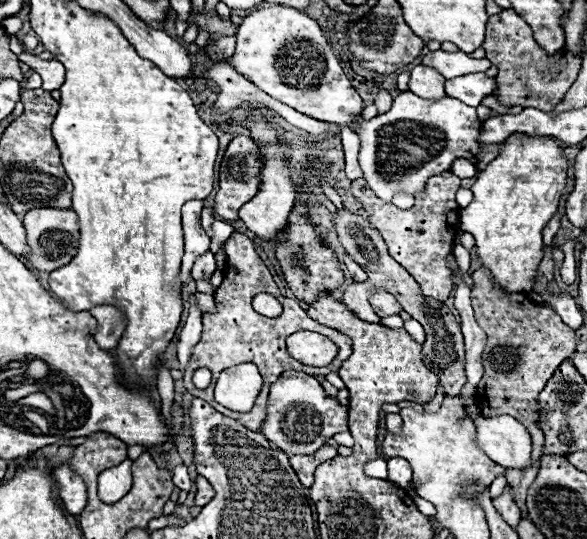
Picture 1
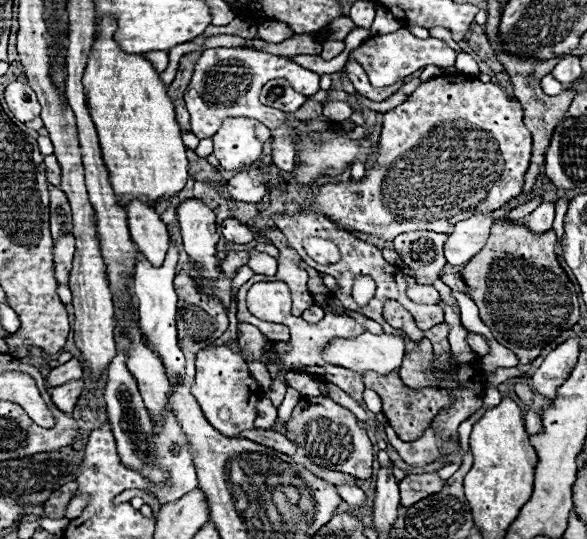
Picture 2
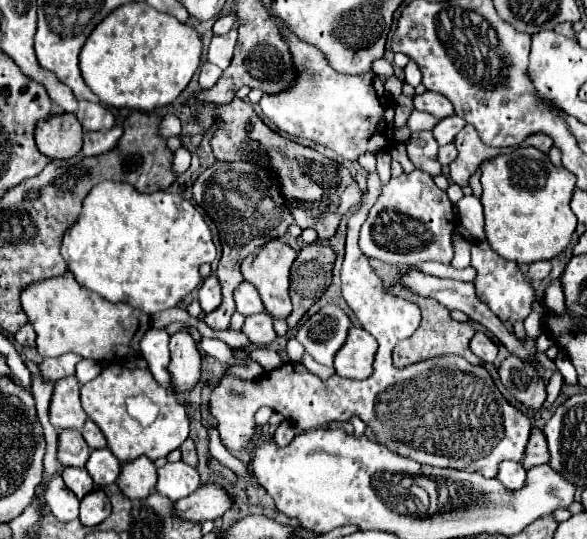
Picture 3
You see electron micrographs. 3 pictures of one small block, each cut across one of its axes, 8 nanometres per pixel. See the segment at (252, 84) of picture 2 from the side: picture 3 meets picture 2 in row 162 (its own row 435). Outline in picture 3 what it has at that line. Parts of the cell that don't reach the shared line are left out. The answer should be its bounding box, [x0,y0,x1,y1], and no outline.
[274,420,296,446]

